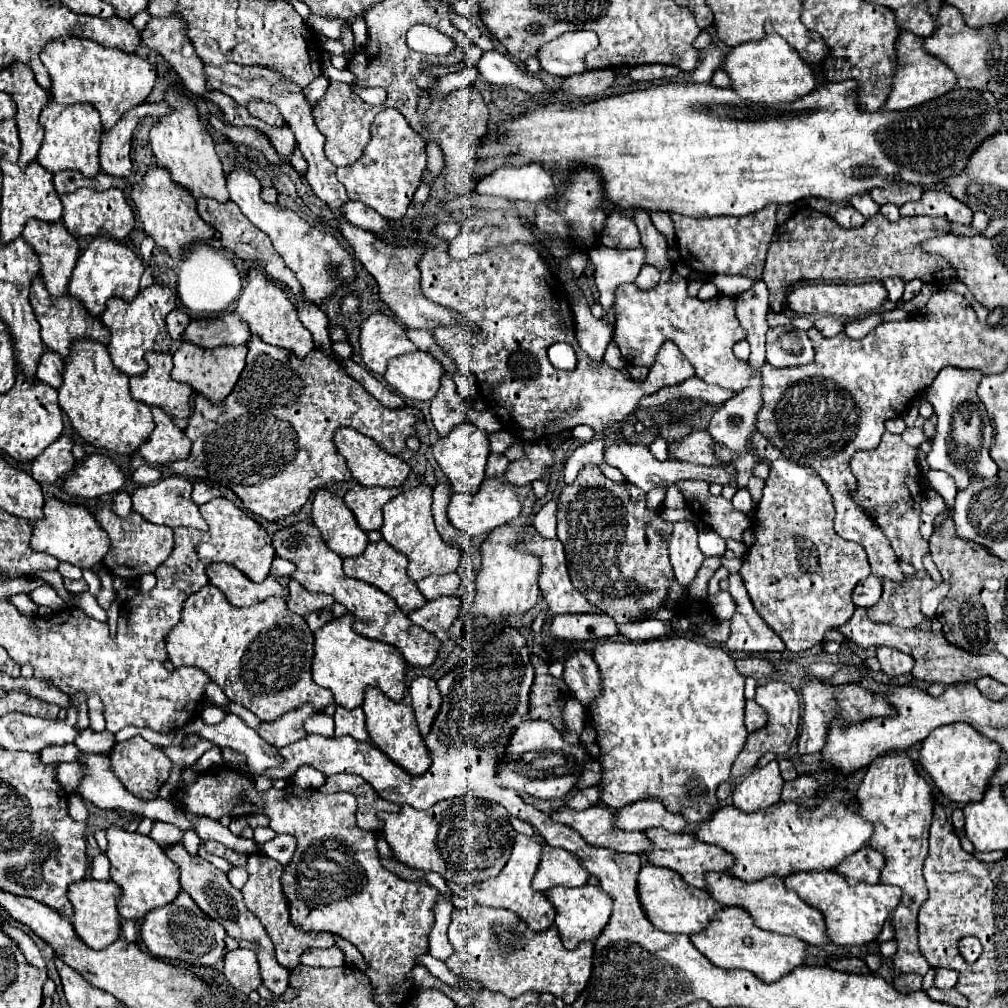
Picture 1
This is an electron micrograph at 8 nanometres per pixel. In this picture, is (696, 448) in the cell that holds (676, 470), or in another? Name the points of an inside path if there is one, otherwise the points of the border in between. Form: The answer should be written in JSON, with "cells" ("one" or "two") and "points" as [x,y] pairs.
{"cells":"two","points":[[669,458],[674,458],[675,460],[683,461],[686,463],[701,465],[707,468],[726,468],[728,463]]}

